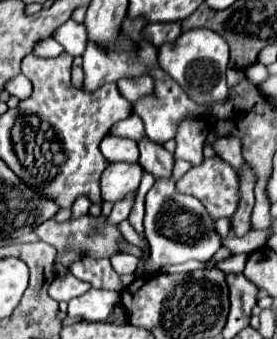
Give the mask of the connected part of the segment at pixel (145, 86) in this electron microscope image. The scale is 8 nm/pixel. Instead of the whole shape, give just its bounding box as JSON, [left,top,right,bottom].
[116,74,154,102]

